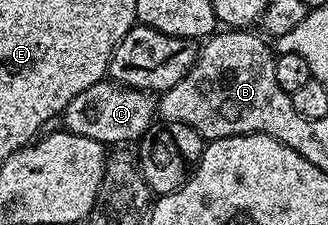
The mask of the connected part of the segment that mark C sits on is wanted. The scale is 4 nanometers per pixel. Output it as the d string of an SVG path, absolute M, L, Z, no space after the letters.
M101 81L90 85L90 89L82 89L82 93L78 93L72 98L70 105L66 105L62 113L62 127L78 137L90 137L105 145L124 145L127 139L136 139L144 134L147 136L148 126L157 115L158 99L153 92L122 87L119 83L111 81Z

